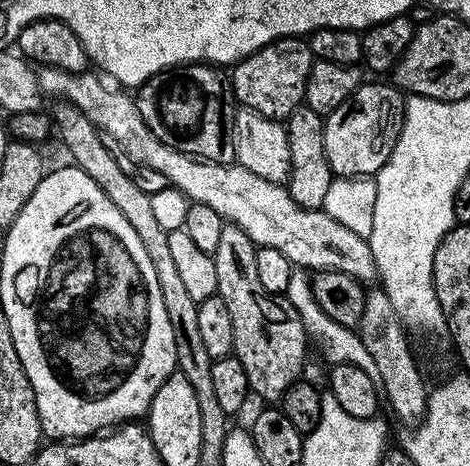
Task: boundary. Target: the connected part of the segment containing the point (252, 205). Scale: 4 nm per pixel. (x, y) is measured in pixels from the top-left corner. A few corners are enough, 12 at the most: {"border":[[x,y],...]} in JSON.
{"border":[[39,66],[131,164],[298,269],[379,278],[369,239],[283,184],[180,153],[97,74]]}

